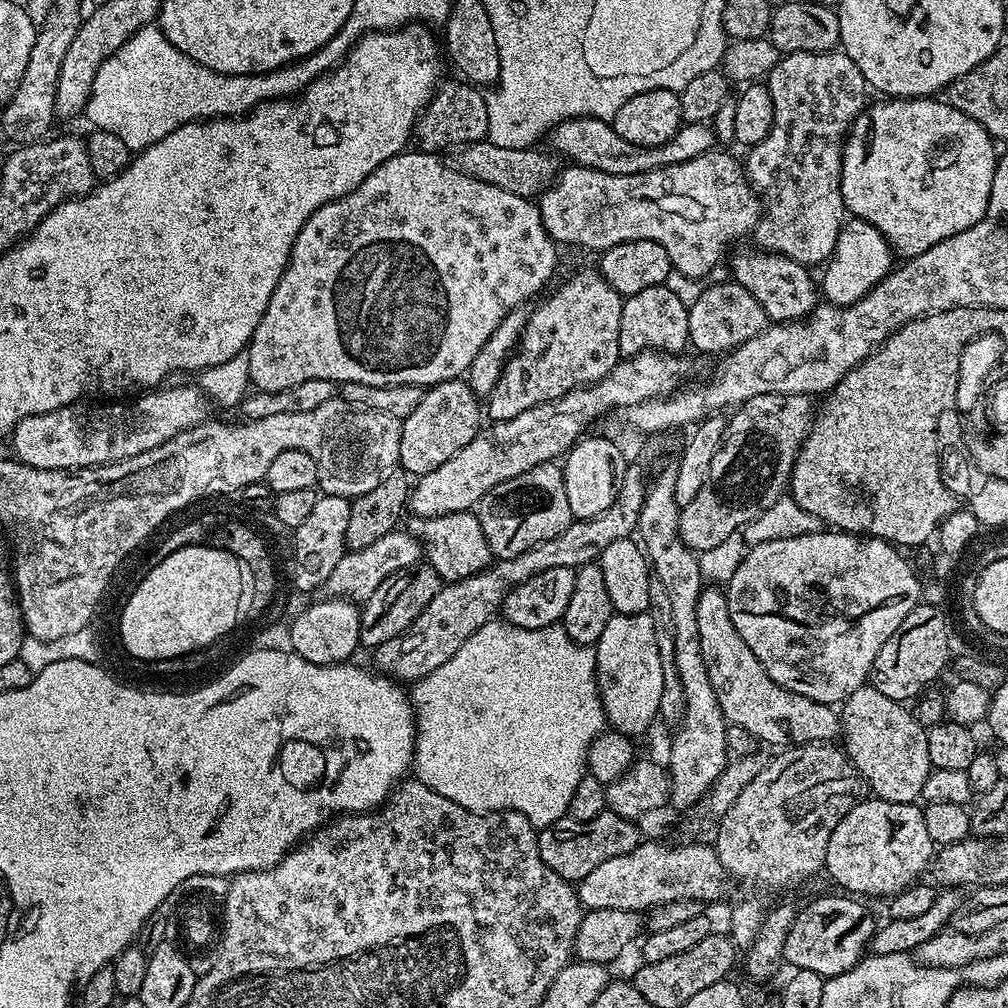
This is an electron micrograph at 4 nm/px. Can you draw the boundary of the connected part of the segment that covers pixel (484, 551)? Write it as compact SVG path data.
M475 511L455 512L445 516L422 516L409 521L406 524L407 531L420 541L426 553L428 567L439 574L441 581L462 580L493 563L493 554L488 549L486 534L482 534L480 519Z

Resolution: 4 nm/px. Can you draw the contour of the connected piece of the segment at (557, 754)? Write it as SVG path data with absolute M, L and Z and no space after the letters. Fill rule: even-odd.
M494 618L486 622L482 630L470 634L470 638L462 642L458 652L448 662L443 662L438 669L415 681L410 688L410 699L416 714L415 779L430 786L430 790L442 794L442 798L450 798L450 802L458 802L458 806L471 812L521 812L538 830L548 828L569 815L574 790L588 767L588 745L606 728L600 686L596 679L596 653L587 644L575 644L560 624L551 624L545 628L523 628L503 618Z

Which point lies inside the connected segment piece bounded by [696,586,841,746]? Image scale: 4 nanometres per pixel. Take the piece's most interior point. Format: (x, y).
(749, 697)

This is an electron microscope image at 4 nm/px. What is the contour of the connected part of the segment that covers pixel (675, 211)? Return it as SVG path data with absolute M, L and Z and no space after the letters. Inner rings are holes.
M833 50L831 52L789 52L781 55L777 59L775 66L768 71L766 83L770 90L770 102L774 102L774 124L770 126L770 134L766 134L766 138L762 138L762 142L753 144L747 149L748 161L744 164L745 170L748 171L749 182L756 187L756 192L760 195L761 202L764 203L764 213L761 216L760 200L756 197L755 190L748 185L748 180L744 177L744 172L740 169L739 162L728 153L730 152L728 150L713 150L702 154L698 158L690 158L690 162L678 162L674 166L666 166L665 168L639 172L638 174L606 174L593 168L568 166L568 169L565 172L563 169L556 179L552 181L552 185L549 188L545 188L538 197L538 207L540 209L540 217L544 223L544 229L550 233L557 245L581 244L584 248L593 248L593 253L596 254L603 252L604 249L610 246L618 246L618 242L634 242L635 240L658 242L658 246L662 246L662 250L666 250L666 254L670 258L675 271L686 274L690 278L699 278L699 276L706 275L714 265L721 263L725 259L723 257L724 251L727 250L728 243L731 240L736 240L739 236L746 235L757 223L755 247L759 251L765 254L785 256L805 266L813 266L812 264L823 265L828 257L832 255L834 246L838 242L840 227L844 225L846 219L842 186L840 185L842 154L844 153L844 140L848 137L848 132L852 129L853 122L860 117L861 112L866 107L866 99L864 100L864 92L866 93L864 75L862 70L858 70L858 66L854 66L852 59L842 50Z

